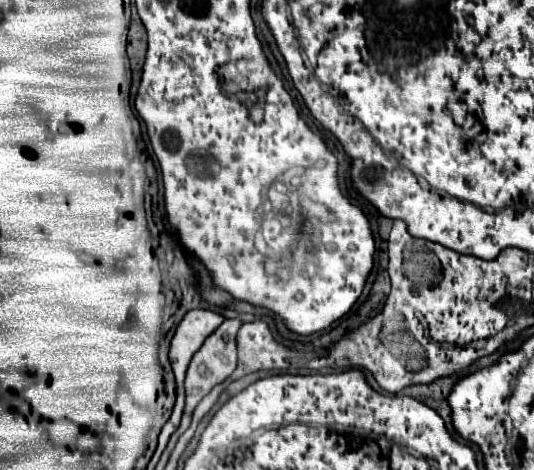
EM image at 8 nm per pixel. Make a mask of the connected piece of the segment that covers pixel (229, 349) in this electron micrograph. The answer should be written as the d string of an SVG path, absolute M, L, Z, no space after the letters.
M240 318L234 320L226 320L214 334L210 334L206 338L206 342L202 344L202 348L198 350L198 354L192 358L188 374L186 374L186 404L190 410L194 410L194 406L216 386L222 384L236 368L238 362L238 350L236 350L236 334L240 330L244 322Z

